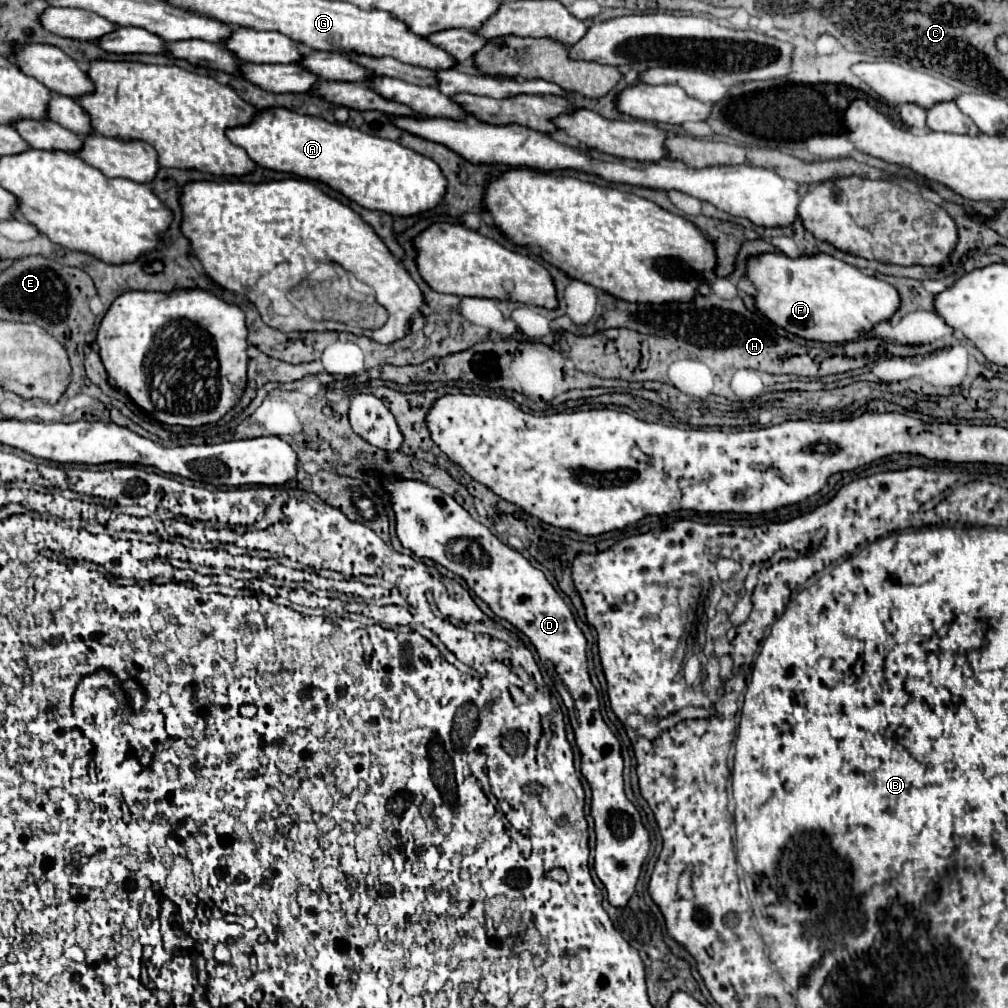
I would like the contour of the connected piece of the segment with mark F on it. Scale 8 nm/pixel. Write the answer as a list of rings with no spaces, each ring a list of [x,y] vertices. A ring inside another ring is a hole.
[[[762,253],[758,257],[750,257],[746,267],[748,267],[746,275],[750,283],[758,289],[758,293],[754,295],[756,309],[774,325],[810,341],[826,341],[826,343],[852,341],[862,333],[870,331],[878,321],[890,319],[900,305],[900,297],[896,295],[896,289],[892,285],[888,285],[882,279],[868,277],[860,273],[856,267],[824,253],[800,255],[800,257],[788,257],[784,253]]]

